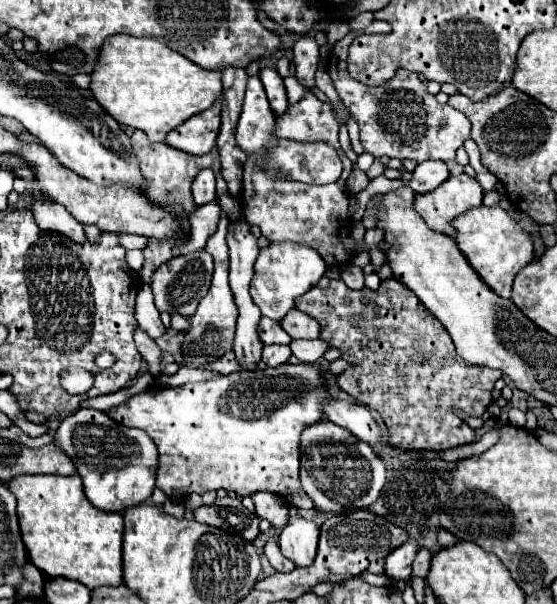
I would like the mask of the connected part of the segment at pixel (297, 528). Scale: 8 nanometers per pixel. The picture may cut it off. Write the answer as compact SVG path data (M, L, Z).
M291 515L289 523L279 533L281 553L297 567L309 567L317 553L319 525L301 515Z

